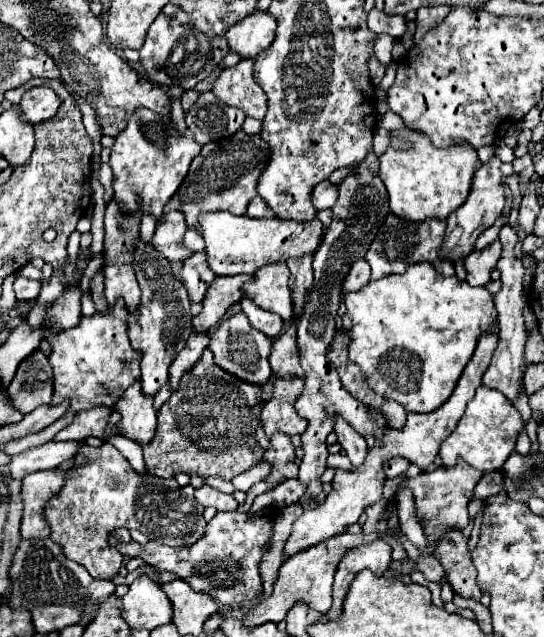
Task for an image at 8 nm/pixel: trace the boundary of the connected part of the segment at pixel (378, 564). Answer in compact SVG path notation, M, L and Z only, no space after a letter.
M377 538L371 544L359 546L349 550L343 560L337 566L337 574L335 574L335 584L333 584L333 606L327 612L327 618L339 618L339 606L343 604L345 598L345 588L349 586L351 578L359 572L369 568L373 574L383 576L387 566L391 562L391 546Z

